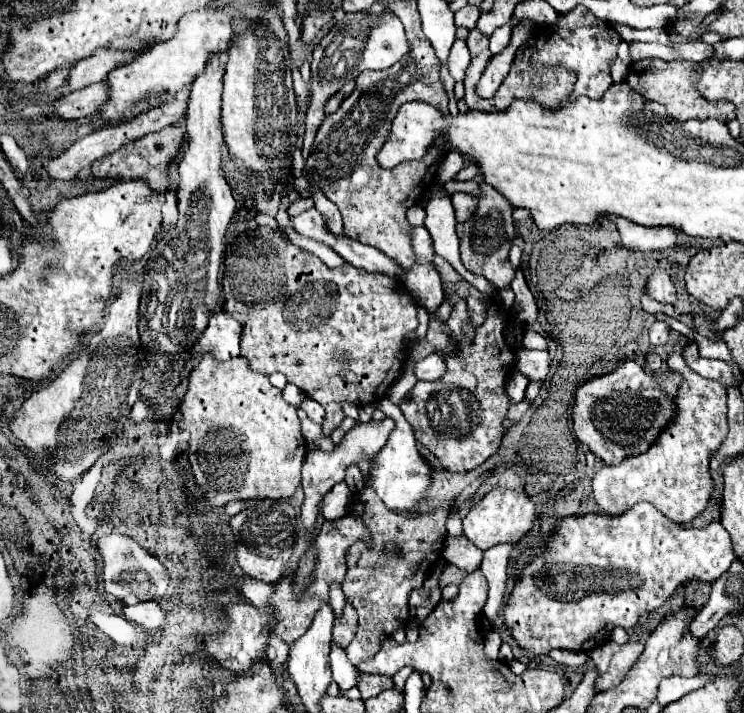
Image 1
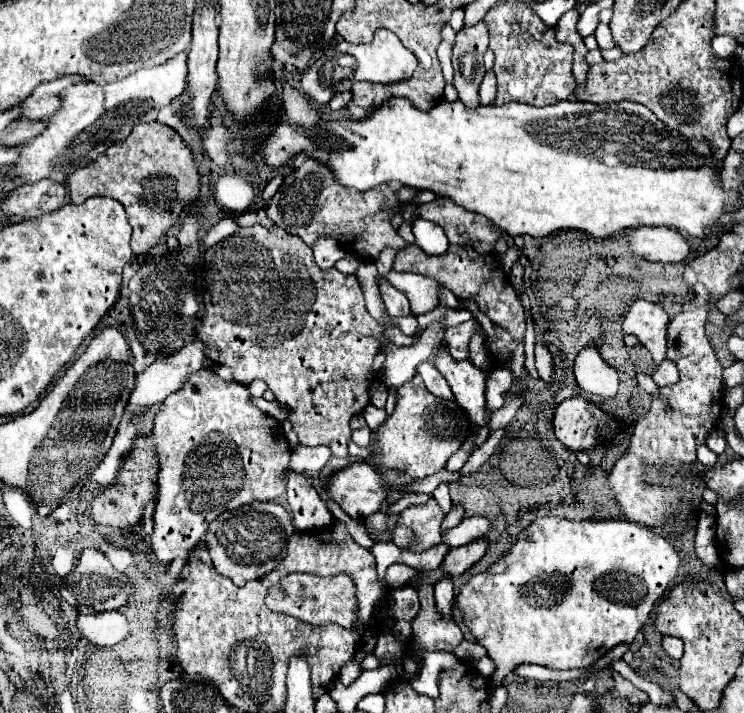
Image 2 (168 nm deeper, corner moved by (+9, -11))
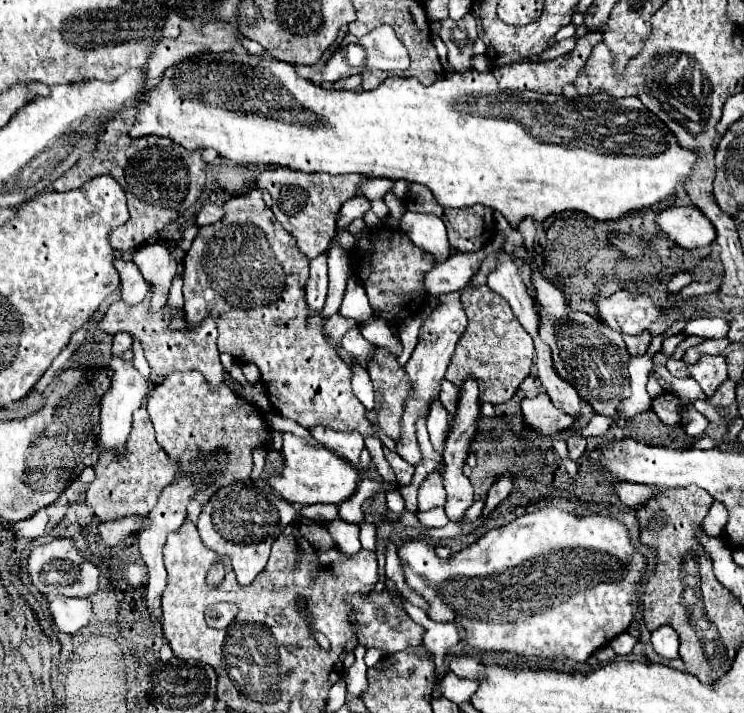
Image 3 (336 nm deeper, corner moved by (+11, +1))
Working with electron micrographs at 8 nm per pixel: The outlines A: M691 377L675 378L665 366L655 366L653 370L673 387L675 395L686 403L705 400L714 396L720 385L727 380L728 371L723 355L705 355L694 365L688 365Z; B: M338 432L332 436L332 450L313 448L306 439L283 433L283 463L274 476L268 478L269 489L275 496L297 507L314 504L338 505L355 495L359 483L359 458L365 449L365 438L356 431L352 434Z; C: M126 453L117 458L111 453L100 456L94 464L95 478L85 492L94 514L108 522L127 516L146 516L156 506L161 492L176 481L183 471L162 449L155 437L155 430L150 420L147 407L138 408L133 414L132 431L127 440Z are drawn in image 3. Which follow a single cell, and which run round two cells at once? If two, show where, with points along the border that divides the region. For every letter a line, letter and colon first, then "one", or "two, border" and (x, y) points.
A: two, border (691, 376), (700, 386), (707, 396)
B: two, border (333, 452), (341, 459), (346, 459), (358, 467)
C: one

